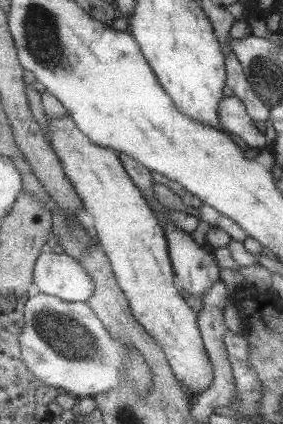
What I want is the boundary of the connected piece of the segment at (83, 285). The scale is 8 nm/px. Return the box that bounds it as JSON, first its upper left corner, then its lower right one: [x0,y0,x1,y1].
[35,249,93,302]

